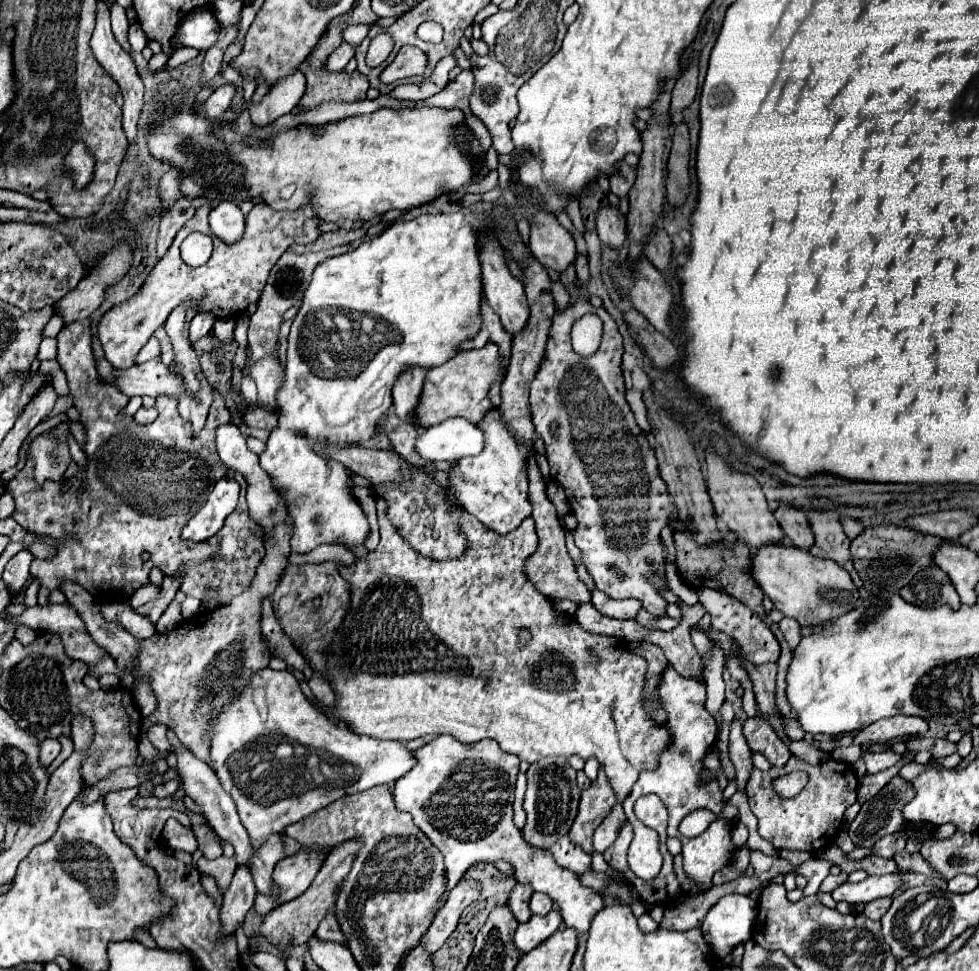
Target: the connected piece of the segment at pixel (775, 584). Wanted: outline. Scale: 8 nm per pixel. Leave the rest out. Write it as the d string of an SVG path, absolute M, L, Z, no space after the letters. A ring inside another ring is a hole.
M765 544L757 548L751 556L749 574L763 590L763 594L771 598L777 610L781 610L785 616L795 618L801 626L809 628L843 616L845 612L849 612L849 608L857 604L859 598L855 584L841 566L837 566L833 560L811 556L807 550L795 548L791 544Z

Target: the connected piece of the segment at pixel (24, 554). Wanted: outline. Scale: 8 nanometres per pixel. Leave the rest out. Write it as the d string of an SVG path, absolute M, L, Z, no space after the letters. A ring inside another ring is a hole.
M21 550L19 554L15 554L7 562L7 566L3 570L3 580L7 580L7 584L11 584L11 588L13 588L15 594L23 588L27 576L29 576L29 564L31 564L31 560L33 560L33 554L29 550Z

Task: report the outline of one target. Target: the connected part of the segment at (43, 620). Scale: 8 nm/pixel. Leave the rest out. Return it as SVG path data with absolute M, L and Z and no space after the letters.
M63 604L31 606L31 608L27 608L21 616L13 616L11 620L21 620L25 626L29 626L29 628L33 628L33 630L37 630L37 632L51 632L51 634L61 636L61 640L63 640L63 644L65 644L67 656L73 656L73 660L83 660L83 662L87 662L89 666L93 666L97 678L103 676L103 674L117 674L125 686L129 686L129 684L133 682L133 676L127 676L125 672L121 672L121 670L117 668L113 656L107 654L101 646L97 646L97 642L89 636L87 626L83 624L81 616L79 616L71 606L63 606Z

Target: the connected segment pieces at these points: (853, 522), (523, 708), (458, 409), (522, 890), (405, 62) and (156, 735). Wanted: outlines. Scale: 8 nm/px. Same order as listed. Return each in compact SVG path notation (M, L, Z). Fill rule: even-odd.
M845 516L845 518L843 518L843 530L845 530L845 534L853 540L853 538L863 530L863 524L861 524L861 520L857 520L857 518Z
M377 498L377 518L379 518L379 530L381 530L381 542L377 546L375 552L369 552L369 556L361 562L355 562L351 568L343 568L339 566L341 576L349 582L351 586L351 606L347 610L345 620L341 622L341 626L337 628L337 632L333 632L333 642L327 648L329 654L325 654L327 658L327 678L329 684L335 692L335 706L331 710L323 710L321 712L337 722L337 724L345 724L351 732L359 734L359 736L371 736L371 738L391 738L391 740L413 740L413 738L425 738L425 736L439 736L439 734L451 734L453 738L457 738L463 744L473 744L479 742L483 738L493 738L499 742L499 746L505 752L517 754L521 760L527 762L537 762L541 756L571 756L571 754L579 754L583 760L587 760L589 756L595 756L599 760L599 764L603 766L613 790L617 792L617 800L623 802L633 784L637 782L637 776L641 770L649 770L657 766L657 756L659 752L669 744L669 732L663 726L655 726L649 716L645 714L643 706L641 706L641 698L643 698L643 676L647 670L647 664L641 656L637 656L635 652L631 652L623 640L613 638L613 636L593 636L589 632L585 632L577 620L569 614L561 614L553 608L553 602L545 596L541 596L527 580L523 574L523 562L525 558L537 548L537 534L535 534L535 524L531 518L525 518L523 524L509 532L509 534L497 534L489 528L485 528L475 516L467 514L465 518L461 518L461 528L469 540L469 552L465 552L465 556L461 556L459 560L445 560L445 562L435 562L423 556L417 556L407 542L397 534L397 530L393 526L389 526L389 520L385 520L385 502L381 498ZM521 626L527 626L533 634L533 640L529 646L519 646L517 642L517 632Z
M489 342L479 350L463 350L453 360L447 360L445 364L427 370L423 394L419 408L415 410L417 424L419 426L435 426L441 424L447 418L461 416L471 420L473 424L479 424L489 410L493 410L493 404L489 400L489 390L495 382L503 382L505 366L503 356L499 352L499 346Z
M515 884L515 888L509 892L507 898L507 906L513 912L513 916L517 918L517 922L527 922L531 916L529 910L529 896L533 894L533 890L529 886L523 884Z
M403 46L395 60L381 72L379 80L383 84L391 84L395 80L401 80L401 78L409 78L409 76L417 76L417 74L423 74L427 70L427 54L415 46Z
M158 723L150 727L146 733L149 741L155 746L155 748L157 748L157 750L159 750L161 757L165 759L168 752L171 751L171 753L173 753L173 747L169 744L166 737L167 729L168 728L164 724Z

